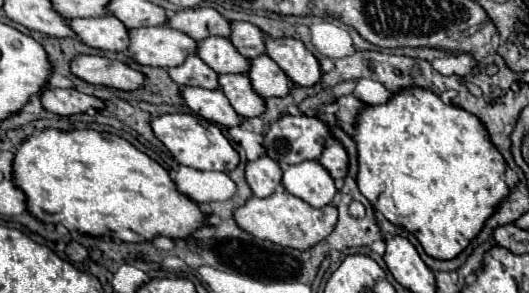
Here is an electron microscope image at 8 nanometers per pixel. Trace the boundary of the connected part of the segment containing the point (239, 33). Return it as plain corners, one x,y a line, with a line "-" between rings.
230,22
234,32
230,42
238,48
238,52
242,52
246,58
258,58
262,54
266,54
266,34
250,24
250,22

